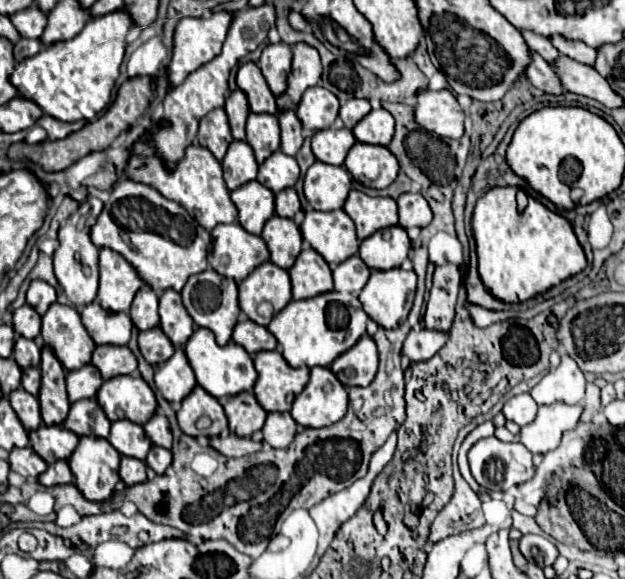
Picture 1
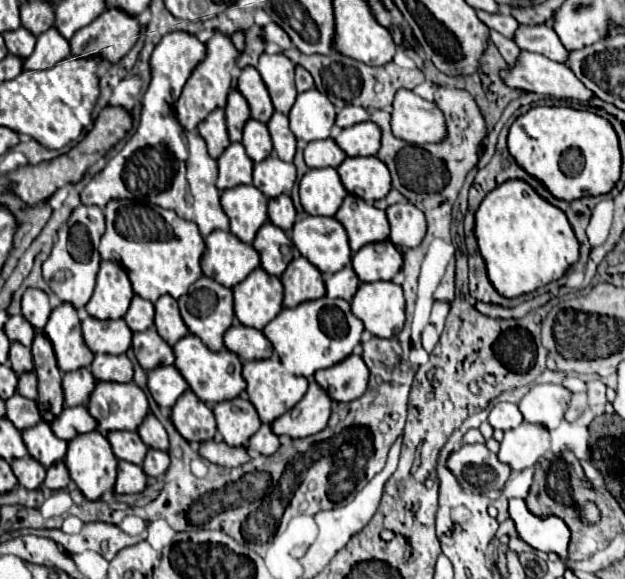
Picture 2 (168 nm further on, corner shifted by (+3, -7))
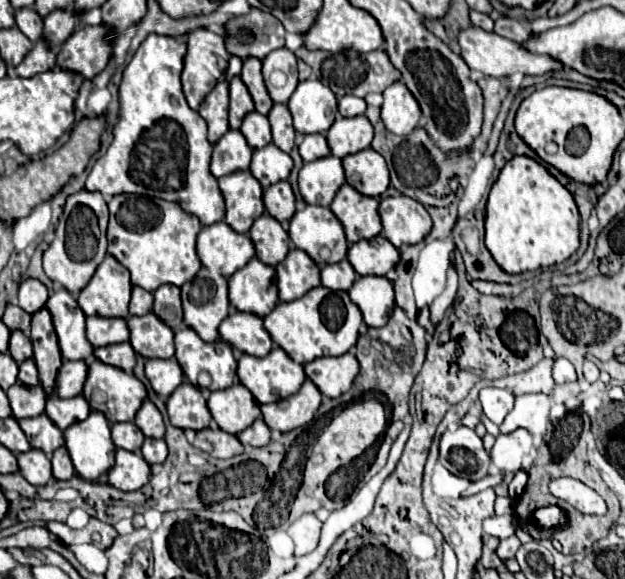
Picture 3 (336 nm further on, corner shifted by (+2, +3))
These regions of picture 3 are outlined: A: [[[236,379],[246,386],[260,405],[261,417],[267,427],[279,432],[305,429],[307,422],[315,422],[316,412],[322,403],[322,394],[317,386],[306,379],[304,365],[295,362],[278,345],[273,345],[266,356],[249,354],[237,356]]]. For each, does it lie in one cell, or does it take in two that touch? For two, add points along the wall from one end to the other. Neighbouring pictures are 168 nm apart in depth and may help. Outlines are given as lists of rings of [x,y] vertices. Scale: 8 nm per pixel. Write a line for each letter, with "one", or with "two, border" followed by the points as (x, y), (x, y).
A: two, border (306, 379), (294, 393), (282, 399), (260, 405)

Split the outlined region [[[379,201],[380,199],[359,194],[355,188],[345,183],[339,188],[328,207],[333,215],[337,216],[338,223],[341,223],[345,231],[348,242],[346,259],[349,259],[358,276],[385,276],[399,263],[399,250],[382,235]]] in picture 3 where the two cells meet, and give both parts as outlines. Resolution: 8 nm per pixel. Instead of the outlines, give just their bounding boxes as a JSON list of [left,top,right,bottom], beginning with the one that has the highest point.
[[328,183,382,245],[347,234,399,276]]

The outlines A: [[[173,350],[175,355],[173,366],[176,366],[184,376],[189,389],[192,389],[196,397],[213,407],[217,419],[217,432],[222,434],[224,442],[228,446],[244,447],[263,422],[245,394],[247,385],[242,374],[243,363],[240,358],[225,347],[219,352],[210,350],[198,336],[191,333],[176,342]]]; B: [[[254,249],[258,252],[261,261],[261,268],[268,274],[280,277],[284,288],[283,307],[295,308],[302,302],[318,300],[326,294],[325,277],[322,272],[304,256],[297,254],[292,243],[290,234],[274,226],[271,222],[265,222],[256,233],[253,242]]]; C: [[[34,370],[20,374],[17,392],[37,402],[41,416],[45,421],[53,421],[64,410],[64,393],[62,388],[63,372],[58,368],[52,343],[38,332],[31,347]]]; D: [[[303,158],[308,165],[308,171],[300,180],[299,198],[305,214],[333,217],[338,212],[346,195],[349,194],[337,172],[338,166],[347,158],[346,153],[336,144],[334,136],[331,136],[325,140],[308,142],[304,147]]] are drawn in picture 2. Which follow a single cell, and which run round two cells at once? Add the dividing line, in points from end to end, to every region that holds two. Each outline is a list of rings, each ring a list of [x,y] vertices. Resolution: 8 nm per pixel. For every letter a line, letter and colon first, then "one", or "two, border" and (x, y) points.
A: two, border (244, 394), (223, 402), (216, 402), (212, 406)
B: two, border (296, 252), (282, 272), (282, 277)
C: two, border (33, 370), (36, 377), (35, 400)
D: two, border (308, 169), (311, 167), (327, 166), (336, 169)

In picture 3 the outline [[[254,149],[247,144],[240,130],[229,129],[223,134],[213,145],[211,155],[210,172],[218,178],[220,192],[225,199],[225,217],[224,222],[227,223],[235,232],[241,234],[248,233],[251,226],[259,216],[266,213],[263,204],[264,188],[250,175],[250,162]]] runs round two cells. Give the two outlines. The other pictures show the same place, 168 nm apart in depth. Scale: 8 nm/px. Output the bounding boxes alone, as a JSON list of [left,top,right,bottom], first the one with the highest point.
[[210,129,253,179],[218,170,266,233]]

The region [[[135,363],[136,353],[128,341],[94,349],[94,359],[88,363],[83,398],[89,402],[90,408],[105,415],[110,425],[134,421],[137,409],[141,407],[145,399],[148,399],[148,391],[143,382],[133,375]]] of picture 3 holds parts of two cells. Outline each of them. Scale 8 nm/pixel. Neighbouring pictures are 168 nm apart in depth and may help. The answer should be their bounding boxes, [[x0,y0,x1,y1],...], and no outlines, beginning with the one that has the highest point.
[[94,341,136,374],[83,359,148,425]]

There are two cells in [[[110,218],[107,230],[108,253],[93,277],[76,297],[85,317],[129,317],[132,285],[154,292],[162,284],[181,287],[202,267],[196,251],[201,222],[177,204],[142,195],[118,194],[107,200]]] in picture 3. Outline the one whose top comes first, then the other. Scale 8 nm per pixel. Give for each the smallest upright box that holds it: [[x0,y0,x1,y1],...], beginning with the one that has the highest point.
[[107,194,202,292],[76,253,131,319]]

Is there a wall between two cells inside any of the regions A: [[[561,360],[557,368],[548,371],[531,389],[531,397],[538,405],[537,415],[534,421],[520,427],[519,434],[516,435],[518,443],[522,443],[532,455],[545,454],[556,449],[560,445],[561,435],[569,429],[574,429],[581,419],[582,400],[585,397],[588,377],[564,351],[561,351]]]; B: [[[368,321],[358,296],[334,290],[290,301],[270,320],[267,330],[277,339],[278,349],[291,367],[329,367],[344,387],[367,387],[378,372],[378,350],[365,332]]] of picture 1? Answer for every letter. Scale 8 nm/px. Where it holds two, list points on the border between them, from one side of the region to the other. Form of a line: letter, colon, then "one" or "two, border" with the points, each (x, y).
A: two, border (581, 404), (567, 404), (557, 401), (538, 406)
B: two, border (365, 333), (347, 350), (329, 367)

